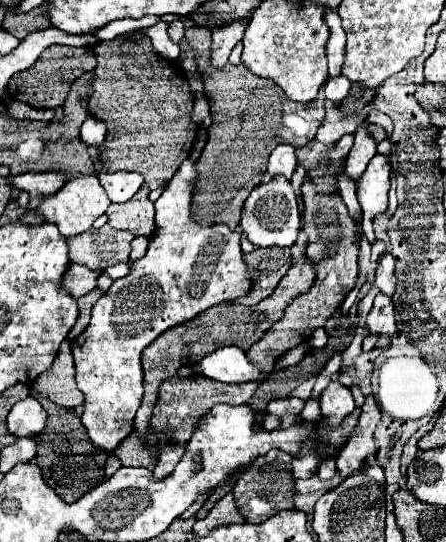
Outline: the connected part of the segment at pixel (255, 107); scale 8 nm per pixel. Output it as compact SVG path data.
M189 27L185 31L185 41L195 49L197 67L209 79L207 99L213 115L207 145L197 161L199 179L193 191L193 217L197 217L197 221L203 225L227 223L231 229L235 229L239 225L245 199L249 197L251 189L261 183L267 171L267 161L273 149L283 143L305 147L315 139L315 133L325 117L325 95L321 89L321 97L317 97L317 101L295 103L286 97L277 83L263 77L253 77L243 63L237 67L227 63L221 69L211 69L211 33L207 29Z

